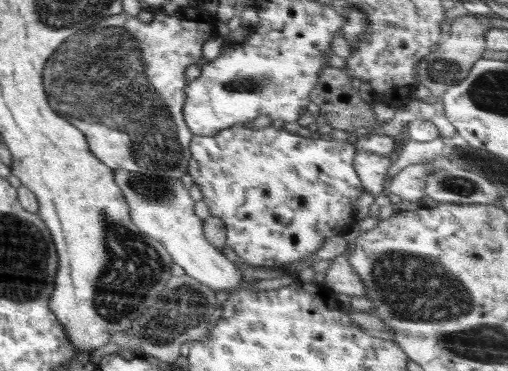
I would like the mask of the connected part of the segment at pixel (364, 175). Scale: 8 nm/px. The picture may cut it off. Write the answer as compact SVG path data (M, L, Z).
M356 151L353 166L360 178L364 192L379 196L385 187L385 176L388 174L393 158L369 151Z

